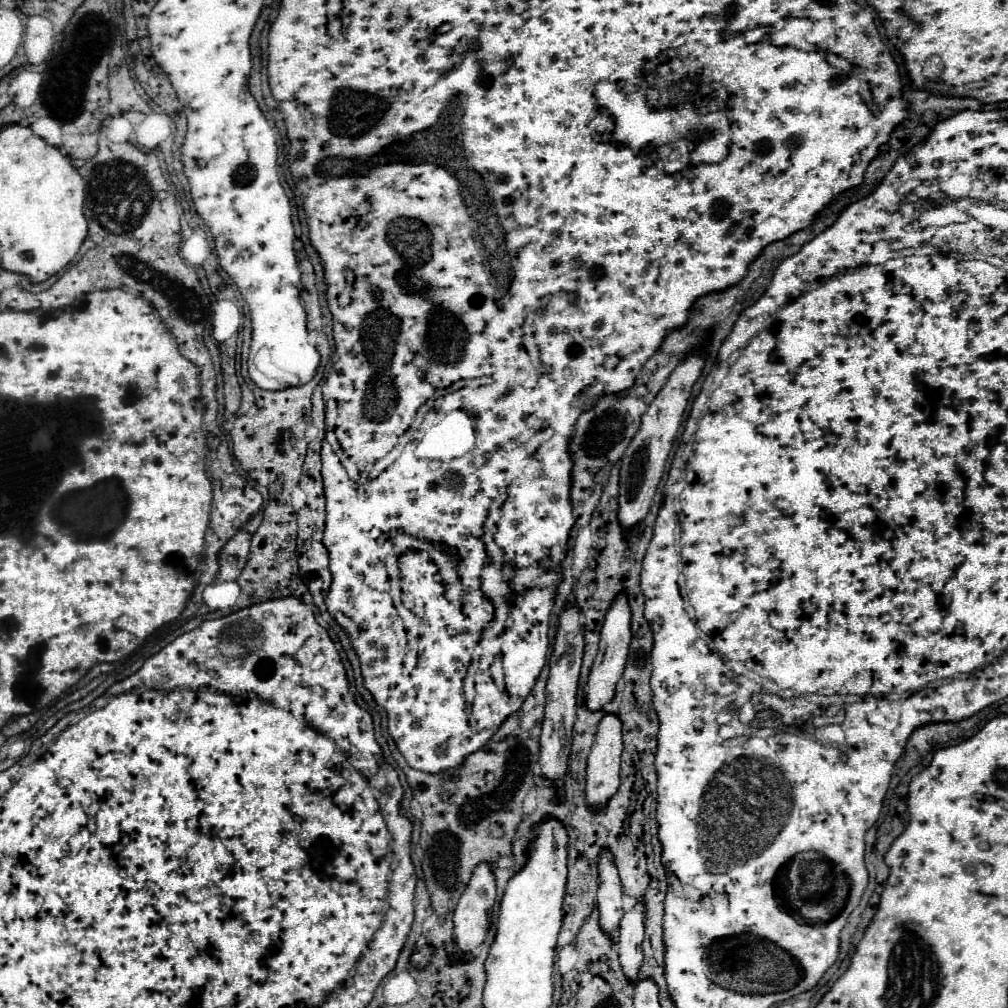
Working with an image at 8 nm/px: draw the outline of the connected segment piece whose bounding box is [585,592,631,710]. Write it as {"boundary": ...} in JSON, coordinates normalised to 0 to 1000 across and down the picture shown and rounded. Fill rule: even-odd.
{"boundary":[[[616,587],[610,591],[606,603],[602,605],[598,623],[596,623],[596,637],[594,637],[594,649],[588,657],[586,669],[584,669],[584,681],[580,683],[582,687],[582,702],[584,704],[596,704],[602,696],[606,696],[610,692],[610,681],[612,675],[618,669],[620,657],[622,657],[622,647],[624,647],[624,637],[626,637],[626,601],[622,597],[622,589]]]}

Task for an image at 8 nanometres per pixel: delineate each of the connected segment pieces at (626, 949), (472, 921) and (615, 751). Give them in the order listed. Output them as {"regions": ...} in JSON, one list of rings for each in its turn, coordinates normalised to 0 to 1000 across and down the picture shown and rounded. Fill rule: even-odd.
{"regions":[[[[630,895],[626,905],[620,905],[620,909],[616,911],[616,931],[612,937],[618,964],[628,974],[634,972],[632,964],[638,954],[638,944],[636,944],[638,929],[640,929],[640,897]]],[[[477,855],[477,859],[473,859],[473,863],[469,863],[469,871],[465,873],[465,879],[461,881],[461,887],[457,889],[453,901],[451,901],[451,937],[455,940],[457,946],[461,946],[463,950],[467,948],[467,942],[473,940],[485,923],[485,911],[491,899],[491,891],[493,891],[493,883],[491,883],[491,867],[489,861],[485,859],[485,855]]],[[[600,708],[592,720],[590,736],[582,754],[582,798],[598,800],[614,782],[614,754],[618,746],[616,714],[612,708]]]]}

